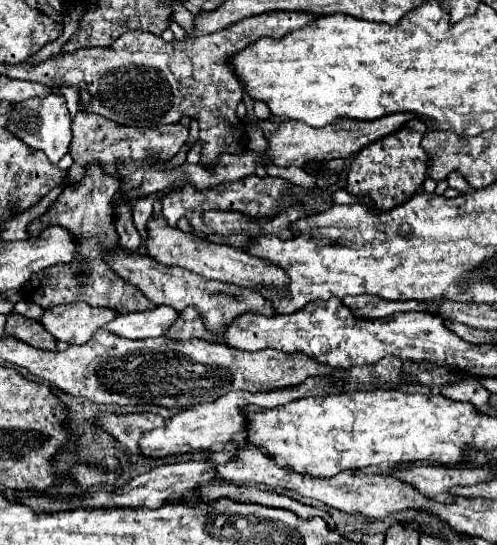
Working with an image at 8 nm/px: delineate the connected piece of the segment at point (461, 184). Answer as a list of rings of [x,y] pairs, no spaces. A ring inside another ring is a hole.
[[[456,172],[449,174],[447,178],[449,187],[457,189],[460,193],[467,193],[469,190],[468,182],[463,176]]]

